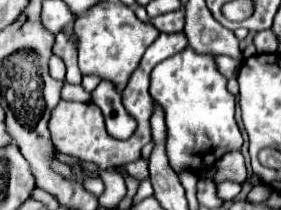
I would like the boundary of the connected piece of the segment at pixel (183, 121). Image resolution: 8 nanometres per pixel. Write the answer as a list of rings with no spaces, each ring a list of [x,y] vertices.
[[[187,48],[185,52],[179,52],[177,56],[163,60],[151,72],[149,94],[163,108],[165,128],[167,128],[165,152],[167,152],[167,158],[169,158],[173,170],[177,170],[177,172],[203,170],[203,168],[215,164],[223,154],[241,150],[241,144],[243,144],[243,136],[235,122],[235,98],[233,98],[233,94],[227,92],[227,88],[225,88],[227,80],[225,80],[225,76],[221,76],[217,72],[213,60],[215,58],[209,54],[197,54],[191,48]]]

